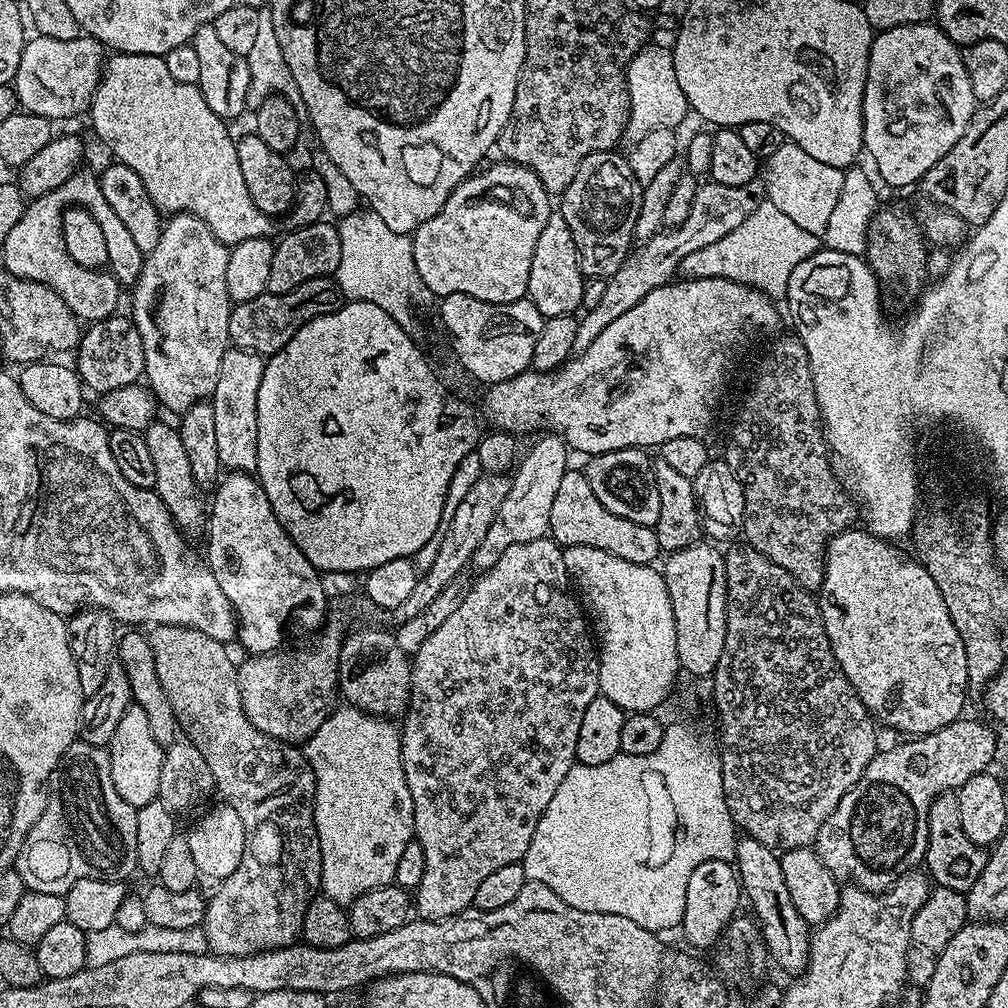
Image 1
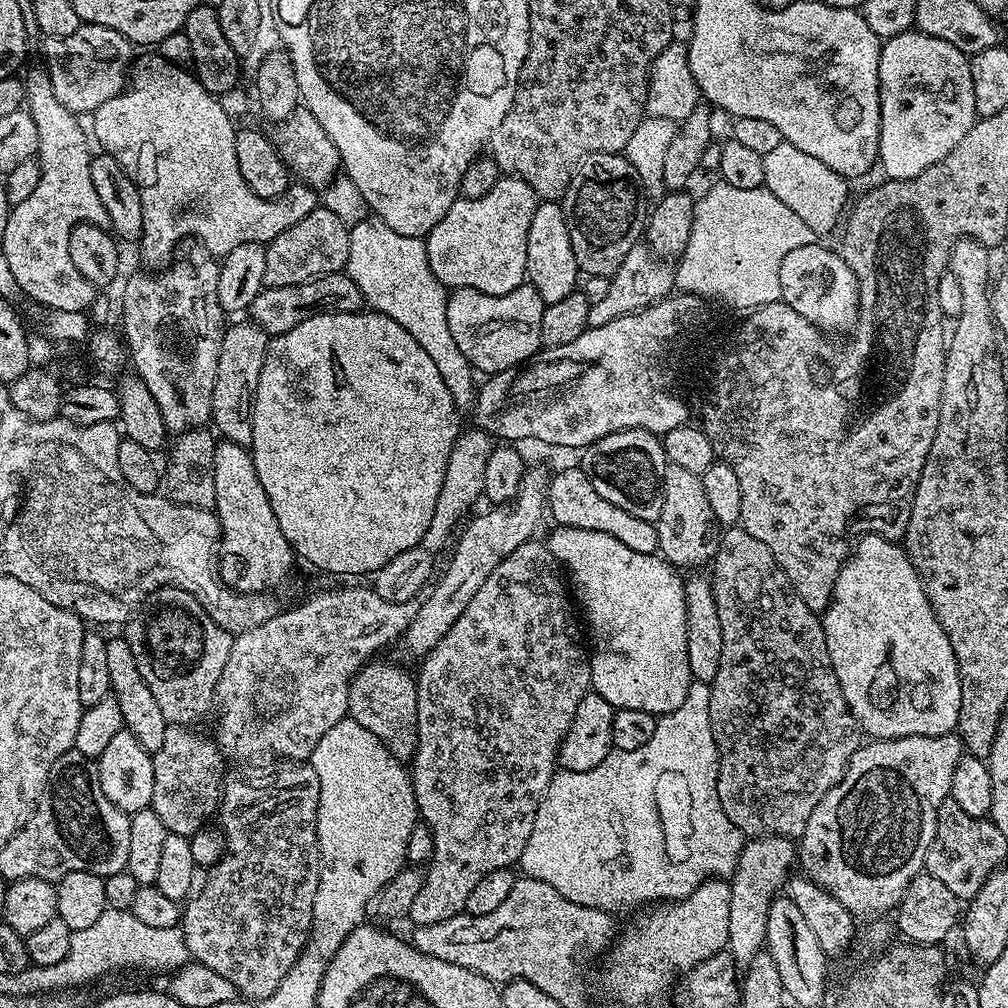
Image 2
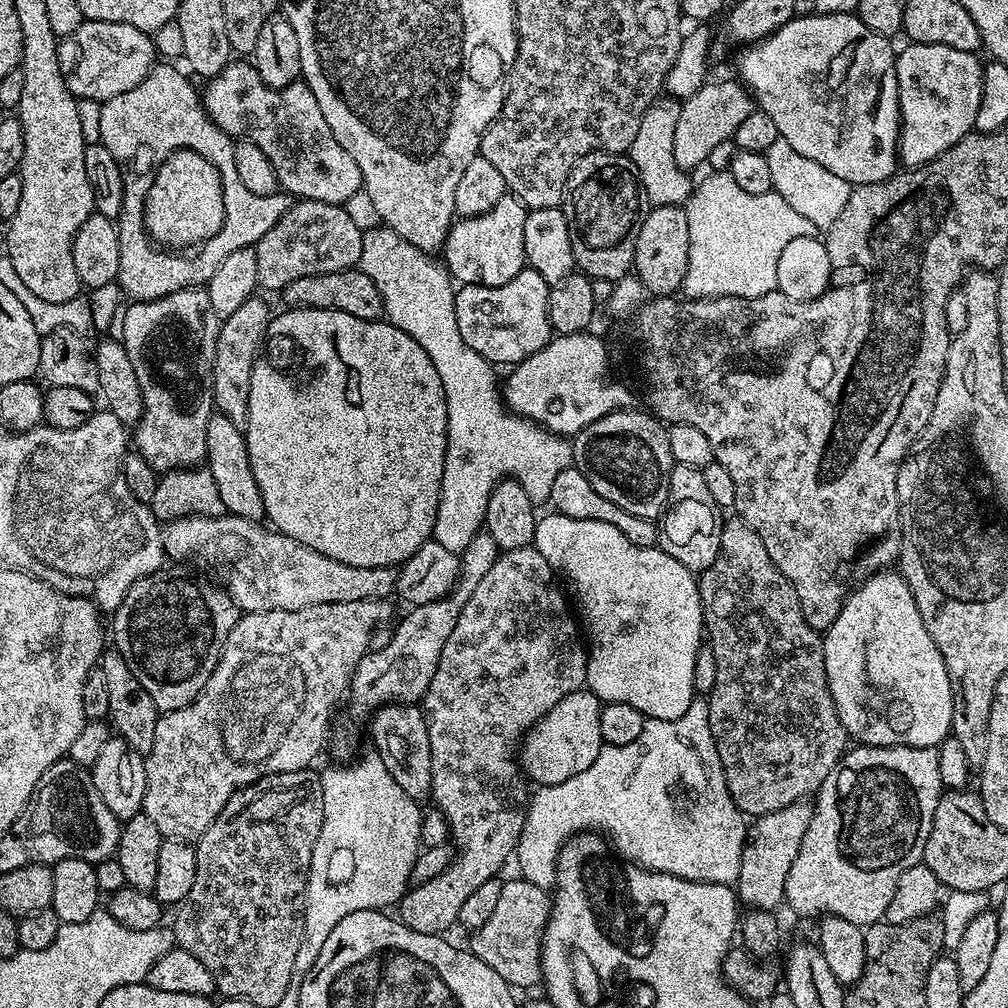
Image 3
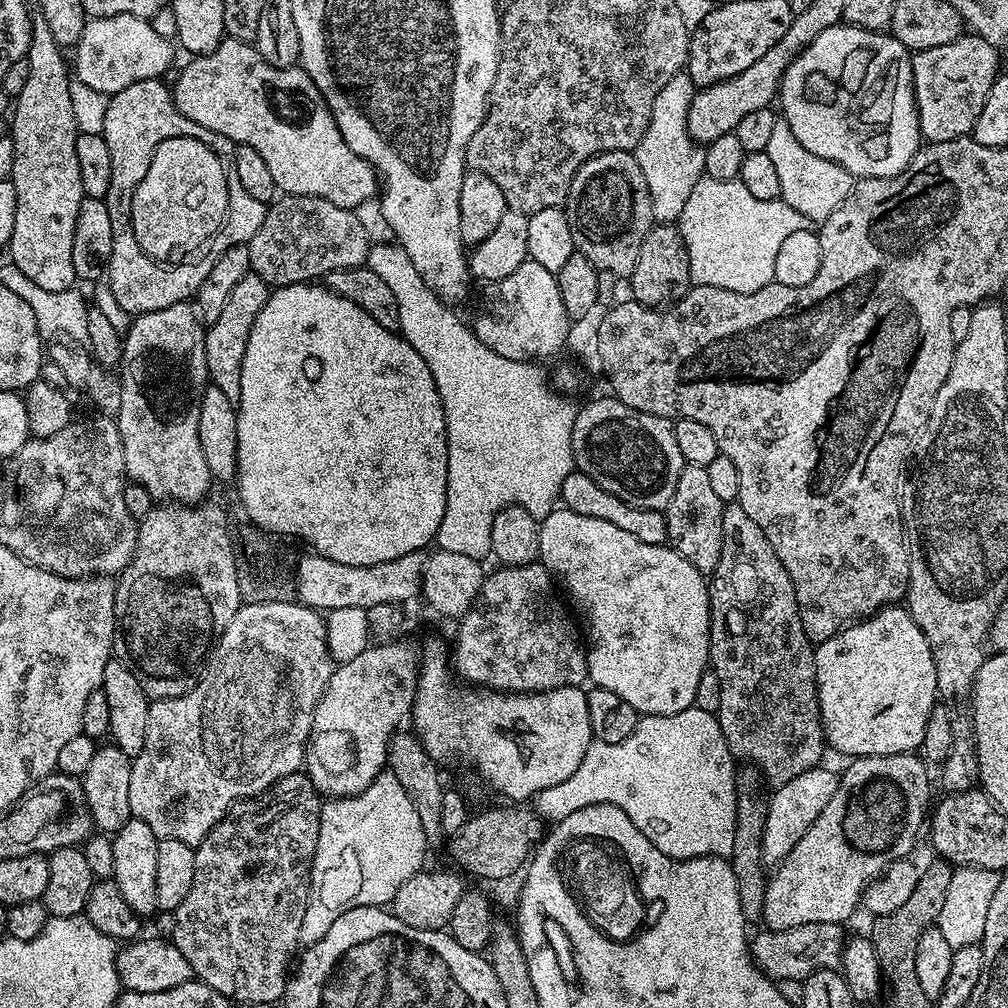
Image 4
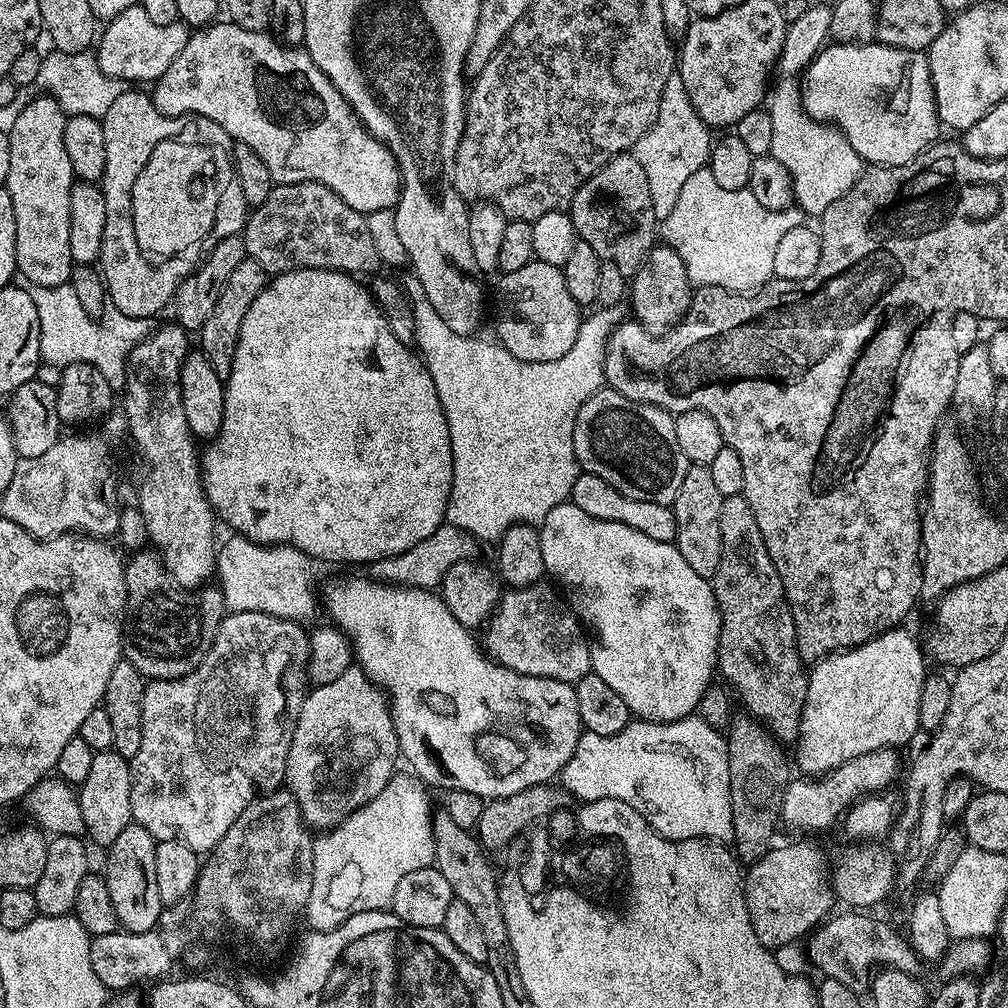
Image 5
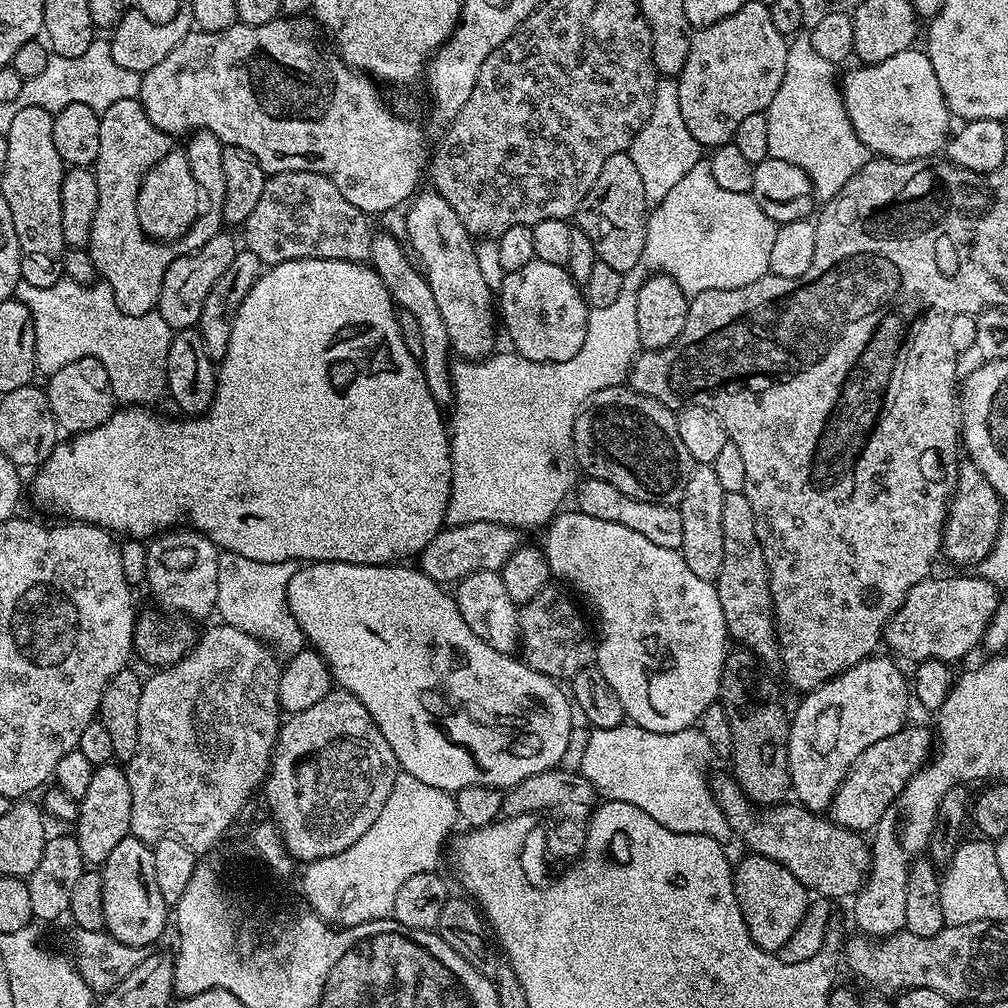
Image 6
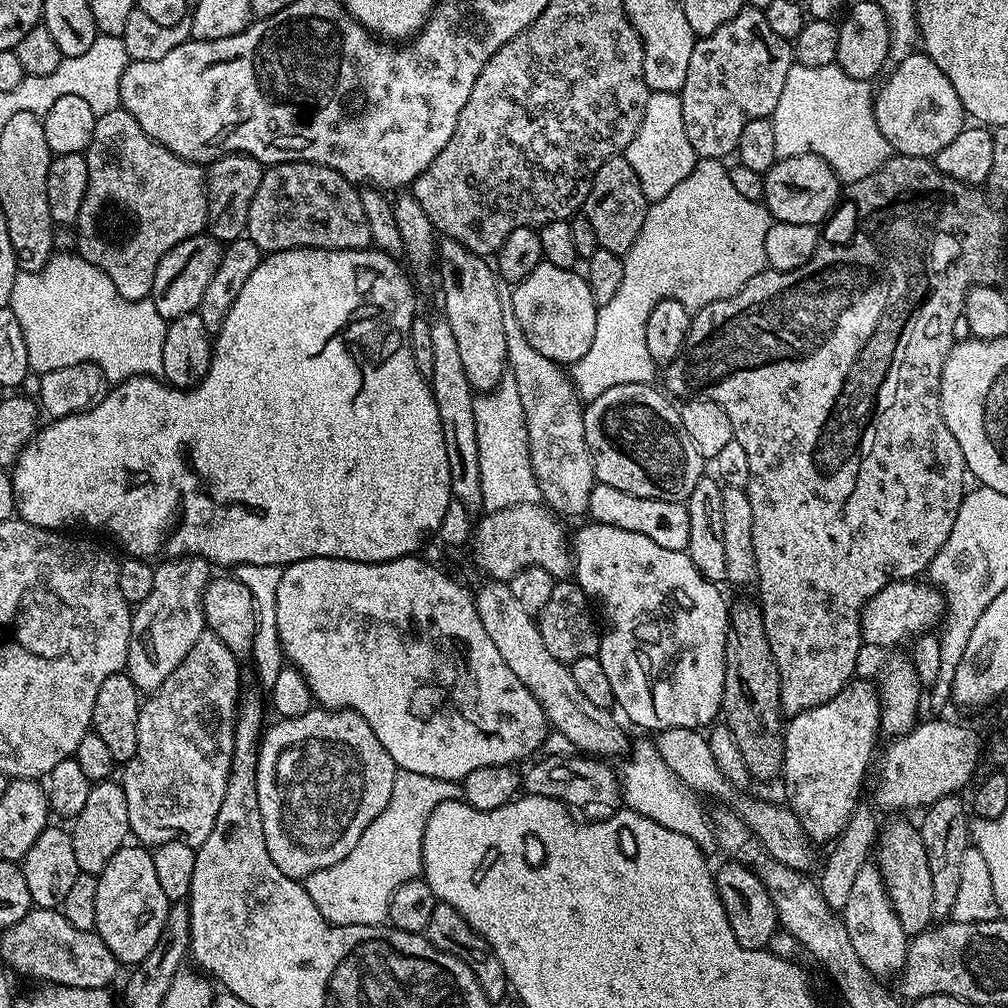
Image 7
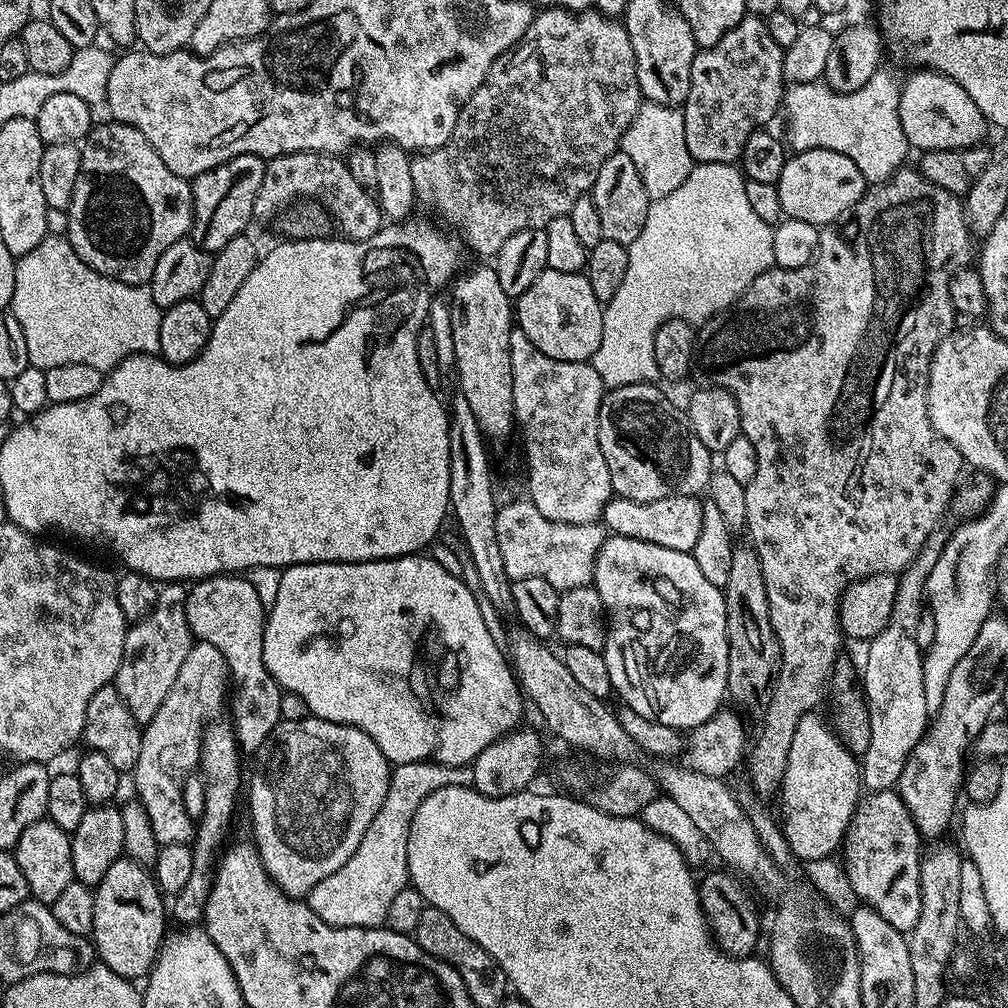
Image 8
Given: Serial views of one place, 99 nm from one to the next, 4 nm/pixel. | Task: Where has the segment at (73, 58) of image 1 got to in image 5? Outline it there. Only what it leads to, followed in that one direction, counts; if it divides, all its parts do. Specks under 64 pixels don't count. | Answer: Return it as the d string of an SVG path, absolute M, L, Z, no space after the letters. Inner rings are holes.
M141 6L122 10L114 19L103 25L95 45L94 53L98 66L110 78L125 82L132 80L149 80L155 82L160 75L182 54L182 46L186 46L190 29L187 24L177 22L168 26L156 26L150 22L149 15Z

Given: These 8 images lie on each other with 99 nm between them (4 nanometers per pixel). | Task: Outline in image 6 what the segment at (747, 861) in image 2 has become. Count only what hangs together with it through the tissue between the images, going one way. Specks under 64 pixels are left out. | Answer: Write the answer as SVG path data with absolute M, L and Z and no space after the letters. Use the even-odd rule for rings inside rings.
M905 726L874 742L874 746L866 746L866 750L862 750L862 754L848 771L848 777L840 783L836 797L832 799L831 819L851 832L864 834L867 833L867 828L868 831L875 829L882 814L886 814L886 806L890 806L894 798L902 794L910 778L914 778L917 770L924 767L933 755L934 736L929 729L928 732L924 728Z

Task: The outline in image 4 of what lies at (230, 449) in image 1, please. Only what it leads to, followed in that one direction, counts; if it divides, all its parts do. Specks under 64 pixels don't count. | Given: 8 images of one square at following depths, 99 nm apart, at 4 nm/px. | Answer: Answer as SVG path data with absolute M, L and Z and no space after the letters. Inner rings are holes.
M249 270L234 286L230 298L226 298L226 306L222 306L222 314L204 333L206 342L206 366L211 387L222 390L226 398L239 401L242 390L242 354L246 354L246 338L250 338L250 326L254 326L254 318L258 318L258 310L266 306L270 295L270 286L258 273Z

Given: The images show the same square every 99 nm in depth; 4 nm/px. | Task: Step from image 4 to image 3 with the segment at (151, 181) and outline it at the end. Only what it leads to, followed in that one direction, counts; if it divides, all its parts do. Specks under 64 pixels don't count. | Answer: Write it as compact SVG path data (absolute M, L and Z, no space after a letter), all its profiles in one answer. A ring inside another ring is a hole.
M180 148L161 161L153 173L151 188L144 203L144 225L157 245L170 250L199 246L221 229L224 220L221 176L208 159L189 148Z

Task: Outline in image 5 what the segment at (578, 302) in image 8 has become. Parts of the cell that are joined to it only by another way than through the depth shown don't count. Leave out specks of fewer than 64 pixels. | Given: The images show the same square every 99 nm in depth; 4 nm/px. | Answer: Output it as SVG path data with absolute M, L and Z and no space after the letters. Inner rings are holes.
M532 259L522 270L505 272L499 277L500 289L496 292L496 336L495 339L514 358L522 358L526 362L554 362L574 346L574 338L578 338L578 330L582 323L582 308L570 298L570 290L566 290L564 269L550 266L550 262Z

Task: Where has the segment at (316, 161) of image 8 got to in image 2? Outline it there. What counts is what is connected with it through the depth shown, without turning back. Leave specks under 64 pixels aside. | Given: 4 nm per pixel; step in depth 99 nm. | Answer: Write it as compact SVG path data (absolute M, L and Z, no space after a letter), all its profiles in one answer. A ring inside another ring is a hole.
M317 206L310 214L306 214L306 218L302 218L302 222L290 226L290 230L282 230L282 234L278 234L278 238L266 246L265 288L294 286L319 276L345 271L350 250L348 229L349 225L343 224L338 214L329 208Z

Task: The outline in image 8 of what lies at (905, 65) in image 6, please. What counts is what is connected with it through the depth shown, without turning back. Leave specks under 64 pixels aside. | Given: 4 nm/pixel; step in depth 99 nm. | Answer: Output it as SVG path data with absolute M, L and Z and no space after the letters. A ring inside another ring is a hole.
M916 70L912 77L903 81L900 90L900 105L898 106L898 118L902 122L902 130L906 134L909 145L913 149L920 148L921 153L934 150L954 150L955 148L974 148L981 143L984 131L990 128L985 120L982 110L974 106L974 98L954 82L954 78L946 78L941 72L931 70Z

